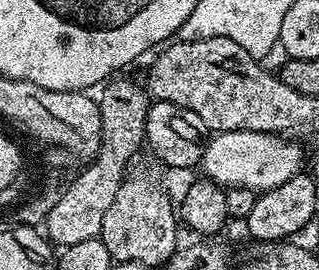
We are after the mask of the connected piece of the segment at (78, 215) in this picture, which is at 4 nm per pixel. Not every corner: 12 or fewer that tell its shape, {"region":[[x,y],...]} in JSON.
{"region":[[111,78],[97,100],[102,144],[44,222],[65,249],[101,236],[143,146],[152,100]]}

